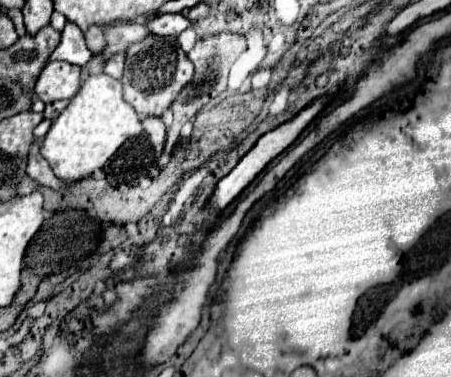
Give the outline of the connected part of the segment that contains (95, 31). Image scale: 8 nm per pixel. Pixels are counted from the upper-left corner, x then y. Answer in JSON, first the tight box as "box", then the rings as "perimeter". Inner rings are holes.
{"box":[85,26,105,54],"perimeter":[[[91,26],[91,28],[85,32],[85,42],[87,42],[87,48],[89,48],[93,54],[99,54],[99,52],[105,48],[105,36],[103,36],[101,26]]]}

